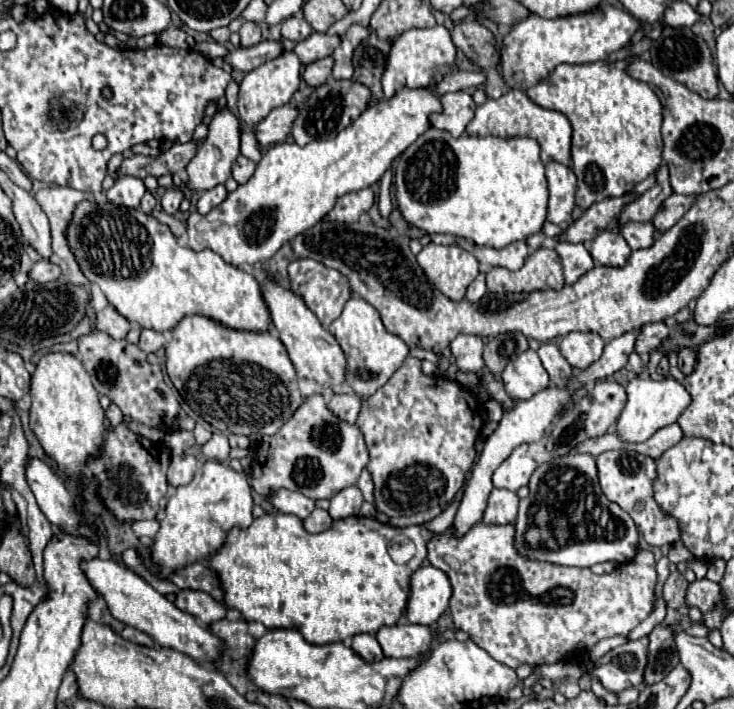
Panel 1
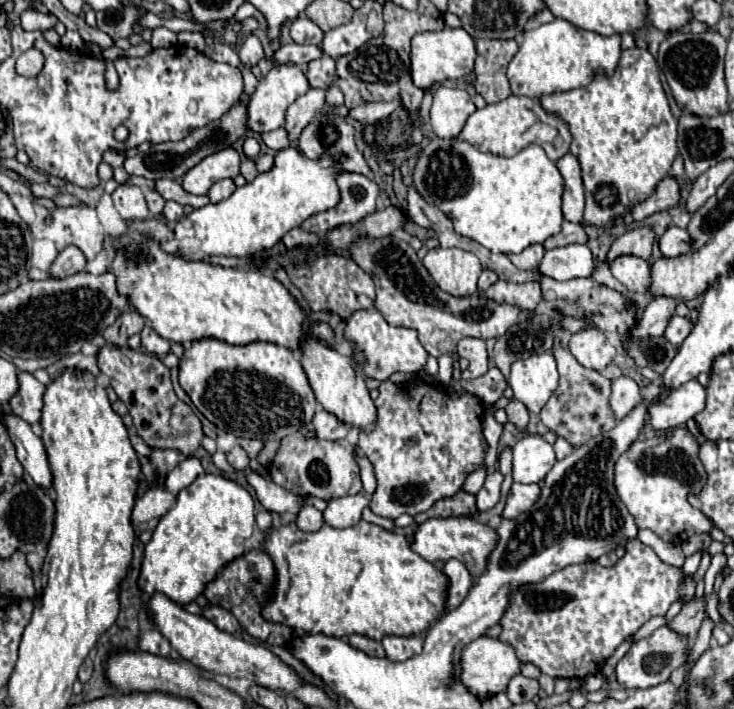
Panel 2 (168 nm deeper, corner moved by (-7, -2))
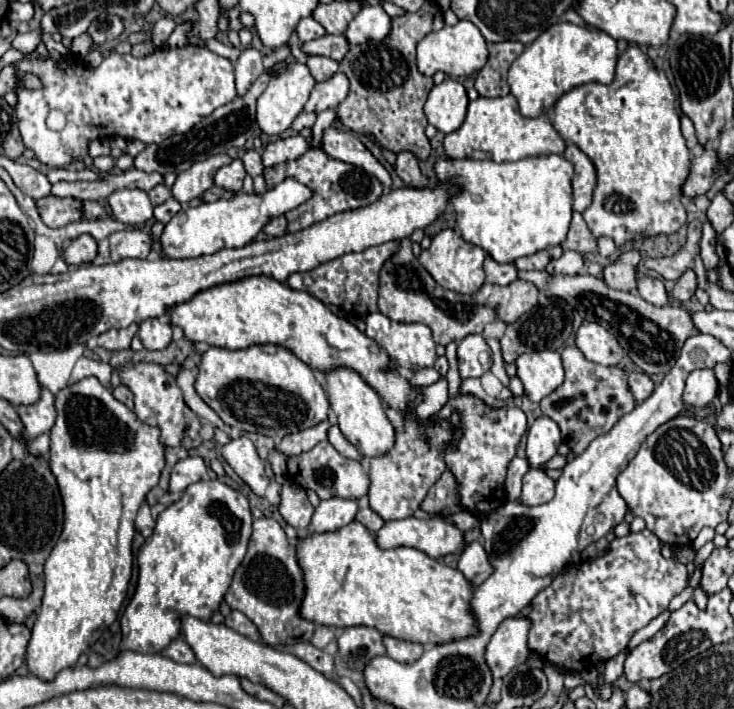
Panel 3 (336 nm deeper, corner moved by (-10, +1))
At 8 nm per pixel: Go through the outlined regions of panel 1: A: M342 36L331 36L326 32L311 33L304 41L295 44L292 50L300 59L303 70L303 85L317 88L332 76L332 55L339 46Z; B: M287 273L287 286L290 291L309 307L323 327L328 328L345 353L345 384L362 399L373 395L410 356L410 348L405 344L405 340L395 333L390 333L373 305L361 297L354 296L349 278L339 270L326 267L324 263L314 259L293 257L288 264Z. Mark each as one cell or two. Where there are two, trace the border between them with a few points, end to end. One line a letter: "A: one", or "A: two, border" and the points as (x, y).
A: two, border (331, 56), (324, 56), (303, 66)
B: two, border (353, 296), (344, 303), (342, 310), (328, 327)

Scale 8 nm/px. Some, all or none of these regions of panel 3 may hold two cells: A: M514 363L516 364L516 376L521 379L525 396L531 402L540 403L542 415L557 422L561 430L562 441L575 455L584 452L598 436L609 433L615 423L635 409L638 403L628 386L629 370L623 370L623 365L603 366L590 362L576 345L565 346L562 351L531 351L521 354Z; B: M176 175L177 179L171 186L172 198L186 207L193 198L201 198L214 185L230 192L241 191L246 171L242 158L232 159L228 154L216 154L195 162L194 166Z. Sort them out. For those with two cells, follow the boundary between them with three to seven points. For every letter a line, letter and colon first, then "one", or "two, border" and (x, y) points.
A: two, border (560, 351), (564, 370), (563, 380), (540, 402)
B: two, border (232, 160), (223, 165), (214, 174), (214, 184)

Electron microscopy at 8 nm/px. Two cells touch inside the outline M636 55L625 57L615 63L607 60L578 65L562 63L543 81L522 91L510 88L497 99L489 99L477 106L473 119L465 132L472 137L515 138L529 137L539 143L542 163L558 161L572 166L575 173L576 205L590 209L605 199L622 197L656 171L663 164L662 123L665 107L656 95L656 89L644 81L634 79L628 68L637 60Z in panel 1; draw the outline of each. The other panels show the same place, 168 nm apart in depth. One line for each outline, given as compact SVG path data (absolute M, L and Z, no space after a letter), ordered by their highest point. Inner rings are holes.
M631 55L615 63L608 63L607 60L578 65L562 63L543 81L526 90L531 101L545 109L563 113L571 123L570 164L576 177L576 205L580 209L590 209L595 203L632 192L644 179L656 174L663 164L662 123L665 107L659 101L654 87L634 79L628 72L637 58Z
M510 88L508 93L497 99L489 99L477 106L473 119L469 121L465 132L472 137L515 138L529 137L539 143L542 163L558 161L570 166L572 127L569 119L551 109L545 109L527 96L520 88Z

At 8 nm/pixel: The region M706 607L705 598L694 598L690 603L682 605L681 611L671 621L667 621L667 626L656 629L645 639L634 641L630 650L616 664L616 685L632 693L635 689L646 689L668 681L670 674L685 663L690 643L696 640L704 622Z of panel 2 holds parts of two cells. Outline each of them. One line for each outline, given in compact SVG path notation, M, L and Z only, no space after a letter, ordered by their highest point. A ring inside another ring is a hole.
M694 598L690 603L682 605L681 611L678 612L671 621L667 621L667 626L675 633L687 637L690 642L696 640L698 631L705 619L707 603L705 598Z
M662 626L645 639L634 641L630 650L616 664L615 683L619 688L632 693L635 689L654 687L670 679L670 674L685 663L689 653L690 641L675 633L668 626Z

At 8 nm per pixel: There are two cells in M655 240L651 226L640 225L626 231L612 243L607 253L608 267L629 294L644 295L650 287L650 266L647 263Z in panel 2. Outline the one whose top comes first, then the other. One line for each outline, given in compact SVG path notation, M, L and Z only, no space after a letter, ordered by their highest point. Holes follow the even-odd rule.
M640 225L626 231L612 243L607 253L607 260L615 259L620 255L630 254L649 260L655 240L655 232L651 226Z
M620 255L615 259L607 260L613 277L620 281L629 294L644 295L650 287L650 266L647 260L637 255Z

